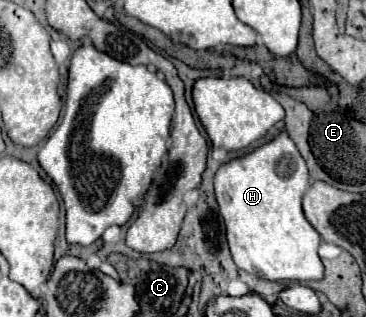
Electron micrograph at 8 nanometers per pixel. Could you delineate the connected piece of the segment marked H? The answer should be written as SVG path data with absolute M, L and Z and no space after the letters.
M283 132L251 154L223 164L215 174L215 196L225 218L227 242L235 264L269 282L309 282L323 278L323 262L317 254L319 232L305 218L301 198L309 186L303 156Z

